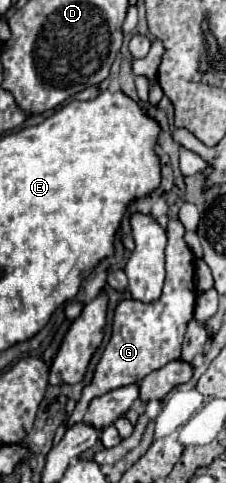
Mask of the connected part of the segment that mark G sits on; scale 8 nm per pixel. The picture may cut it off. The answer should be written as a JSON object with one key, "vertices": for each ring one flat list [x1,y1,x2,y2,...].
{"vertices":[[168,219,166,235,166,281,162,295,154,303,138,303,136,299,124,299,114,309,112,337,104,347,98,365,94,369,94,379,82,389,82,397,76,403,74,413,68,419,68,425,80,423,90,401,112,389,140,383,148,373,164,367,166,363,180,357,182,339,186,333,188,321,194,317,196,303,196,277,194,277,194,253,184,241,184,225,178,219]]}

